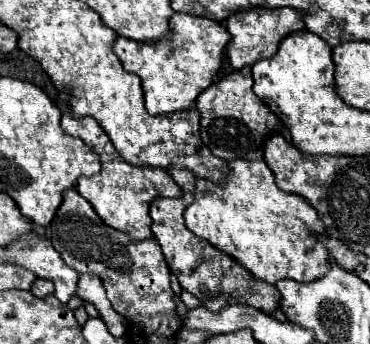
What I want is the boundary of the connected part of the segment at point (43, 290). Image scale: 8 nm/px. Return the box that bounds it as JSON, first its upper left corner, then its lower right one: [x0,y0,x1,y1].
[30,278,54,298]

